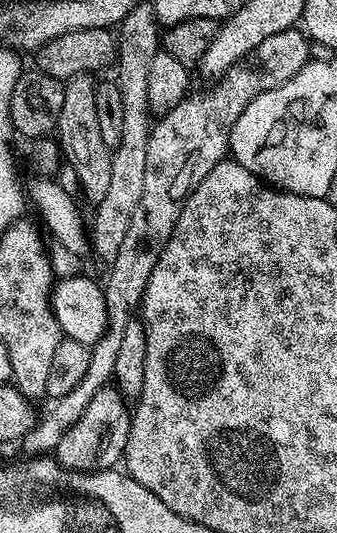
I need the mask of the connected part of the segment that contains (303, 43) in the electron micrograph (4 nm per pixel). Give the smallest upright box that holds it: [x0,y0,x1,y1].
[20,28,311,455]

